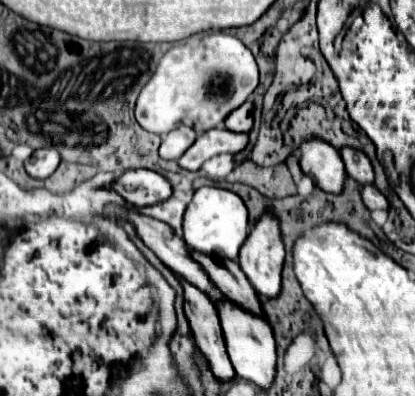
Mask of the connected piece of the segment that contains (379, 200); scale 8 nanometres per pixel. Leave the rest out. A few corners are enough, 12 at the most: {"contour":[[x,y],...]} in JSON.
{"contour":[[376,186],[362,188],[368,210],[390,208],[386,196]]}

